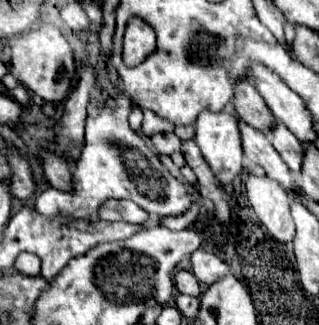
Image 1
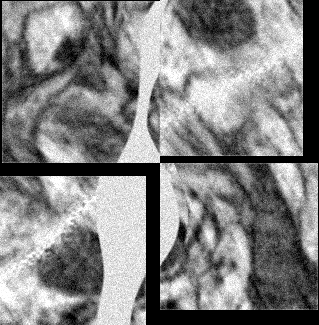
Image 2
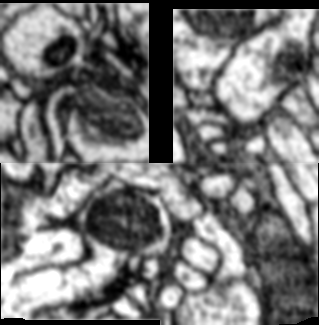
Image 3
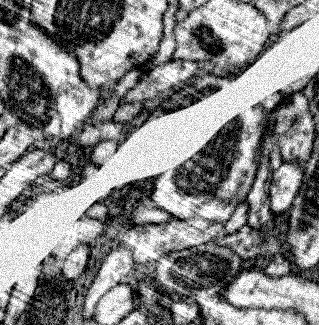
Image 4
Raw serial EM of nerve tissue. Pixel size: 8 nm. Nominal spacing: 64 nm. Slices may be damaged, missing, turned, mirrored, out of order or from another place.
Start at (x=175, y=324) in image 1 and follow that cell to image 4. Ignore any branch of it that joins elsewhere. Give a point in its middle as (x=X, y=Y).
(x=182, y=314)

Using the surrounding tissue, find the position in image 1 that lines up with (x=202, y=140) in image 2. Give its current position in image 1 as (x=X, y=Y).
(x=211, y=187)

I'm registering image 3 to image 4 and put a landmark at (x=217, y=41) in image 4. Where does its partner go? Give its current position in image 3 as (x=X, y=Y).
(x=57, y=54)

